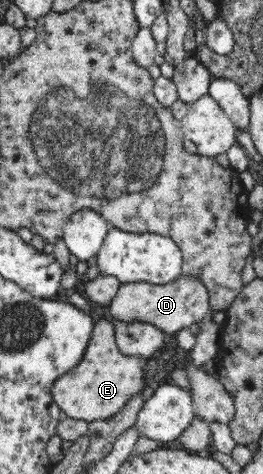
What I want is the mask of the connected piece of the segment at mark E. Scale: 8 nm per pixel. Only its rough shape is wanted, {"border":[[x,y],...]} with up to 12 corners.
{"border":[[98,320],[78,365],[56,377],[63,416],[110,419],[144,387]]}

